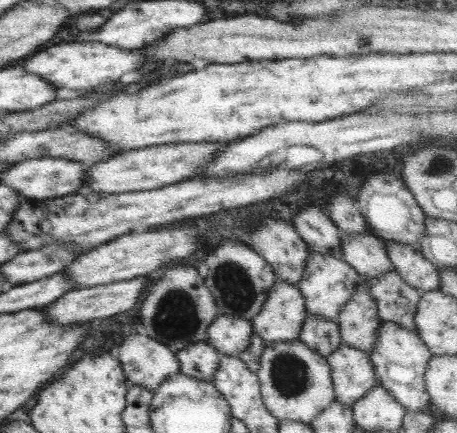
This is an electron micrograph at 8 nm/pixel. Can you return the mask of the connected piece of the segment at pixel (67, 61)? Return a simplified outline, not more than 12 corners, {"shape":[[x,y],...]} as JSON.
{"shape":[[100,42],[44,47],[24,68],[56,90],[118,84],[144,50]]}

